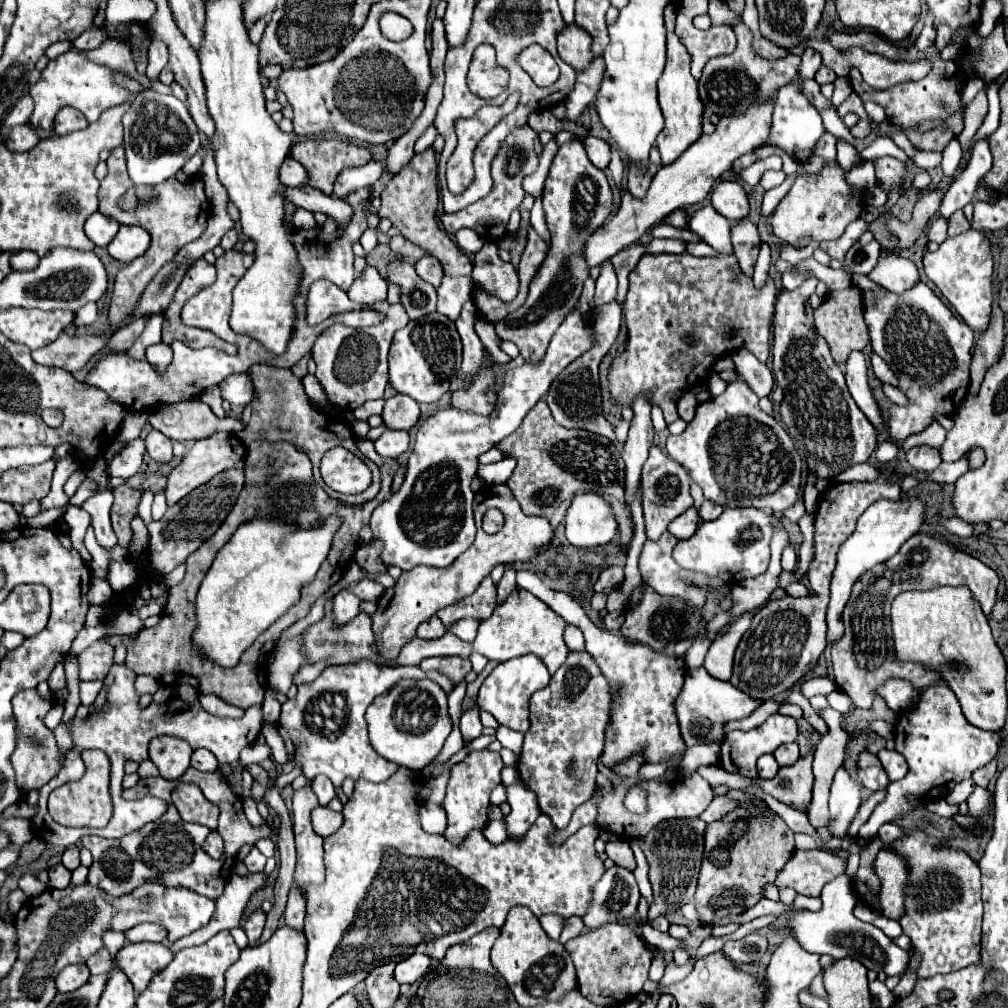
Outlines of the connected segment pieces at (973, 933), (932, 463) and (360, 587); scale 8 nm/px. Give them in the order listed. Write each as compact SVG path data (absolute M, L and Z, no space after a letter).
M912 832L888 848L904 854L910 864L906 914L900 924L912 946L922 952L918 976L928 978L960 970L960 964L980 964L982 900L978 864L964 850L932 846L924 832Z
M916 446L906 454L908 464L914 468L914 472L932 472L942 460L936 448L930 446Z
M362 579L360 582L352 584L350 590L352 590L352 594L356 594L360 600L378 600L380 594L384 592L384 586L380 586L380 584L376 584L376 582L372 582L372 580L369 579Z

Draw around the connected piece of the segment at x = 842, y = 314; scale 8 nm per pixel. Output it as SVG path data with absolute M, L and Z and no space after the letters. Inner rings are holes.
M848 288L842 292L830 292L826 296L826 300L822 302L822 306L818 310L814 310L814 326L816 332L828 342L832 358L842 364L846 362L848 354L852 350L864 350L864 346L870 342L868 338L868 330L864 324L864 306L862 306L862 294L858 298L858 288ZM858 300L860 300L860 310L858 310Z

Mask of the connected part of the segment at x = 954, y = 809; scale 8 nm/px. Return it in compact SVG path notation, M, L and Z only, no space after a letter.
M930 800L928 804L926 804L926 808L930 810L930 812L934 812L934 814L938 814L938 816L944 816L944 818L952 818L952 816L956 816L958 814L958 806L952 806L952 804L948 804L946 800Z

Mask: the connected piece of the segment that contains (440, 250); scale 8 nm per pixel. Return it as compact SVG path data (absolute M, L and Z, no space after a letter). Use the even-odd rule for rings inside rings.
M432 148L414 154L410 164L390 180L390 184L384 188L380 200L382 206L378 210L380 218L388 218L392 226L410 242L418 244L422 250L426 250L430 256L436 256L446 276L470 276L472 272L472 260L454 244L454 240L440 230L436 222L436 208L438 208L438 166L436 166L436 153Z

